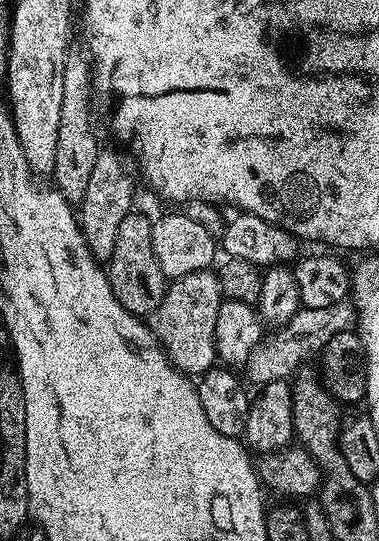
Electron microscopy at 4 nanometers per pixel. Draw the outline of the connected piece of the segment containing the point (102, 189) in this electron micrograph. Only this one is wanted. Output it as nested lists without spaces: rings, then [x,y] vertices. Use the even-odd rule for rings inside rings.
[[[101,149],[95,165],[92,166],[87,191],[75,211],[85,243],[98,263],[108,264],[111,253],[115,249],[115,236],[119,233],[119,224],[122,223],[123,217],[127,217],[129,212],[134,210],[134,207],[133,179],[129,176],[120,153]]]

